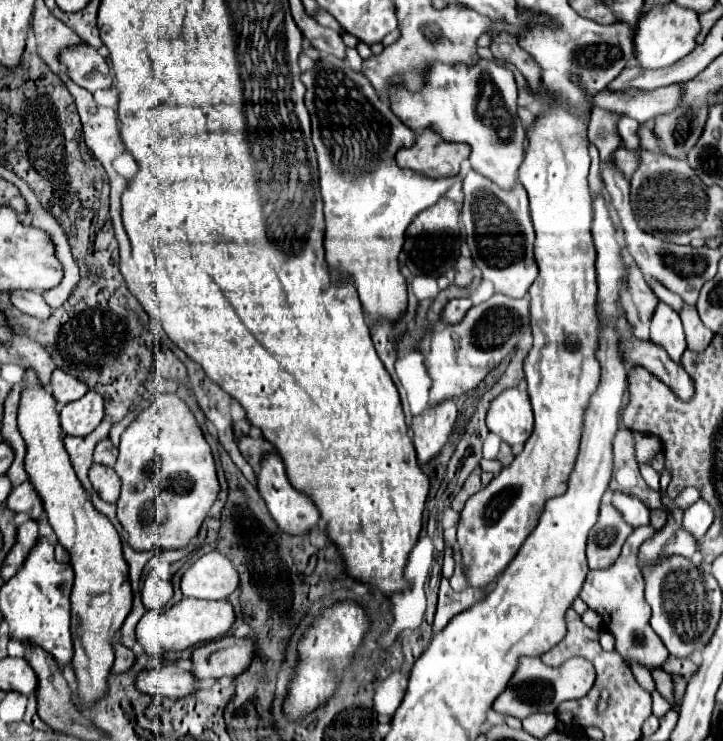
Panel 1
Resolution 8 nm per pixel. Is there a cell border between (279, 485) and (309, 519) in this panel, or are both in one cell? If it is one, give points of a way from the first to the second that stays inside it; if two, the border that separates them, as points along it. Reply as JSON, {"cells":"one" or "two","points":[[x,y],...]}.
{"cells":"one","points":[[287,486],[302,507],[310,518]]}

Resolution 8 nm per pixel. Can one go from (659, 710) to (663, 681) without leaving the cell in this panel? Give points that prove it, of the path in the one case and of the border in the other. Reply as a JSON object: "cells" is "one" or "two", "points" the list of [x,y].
{"cells":"two","points":[[655,689],[658,689],[658,692],[673,706]]}

